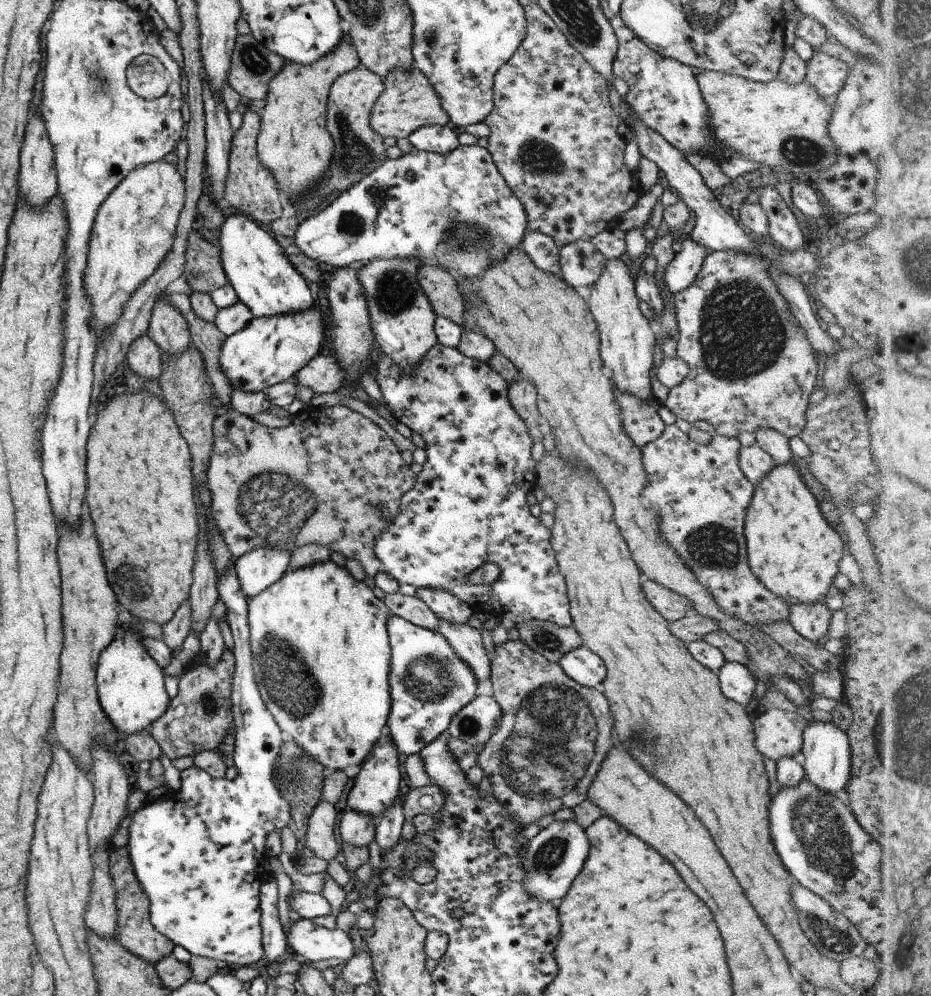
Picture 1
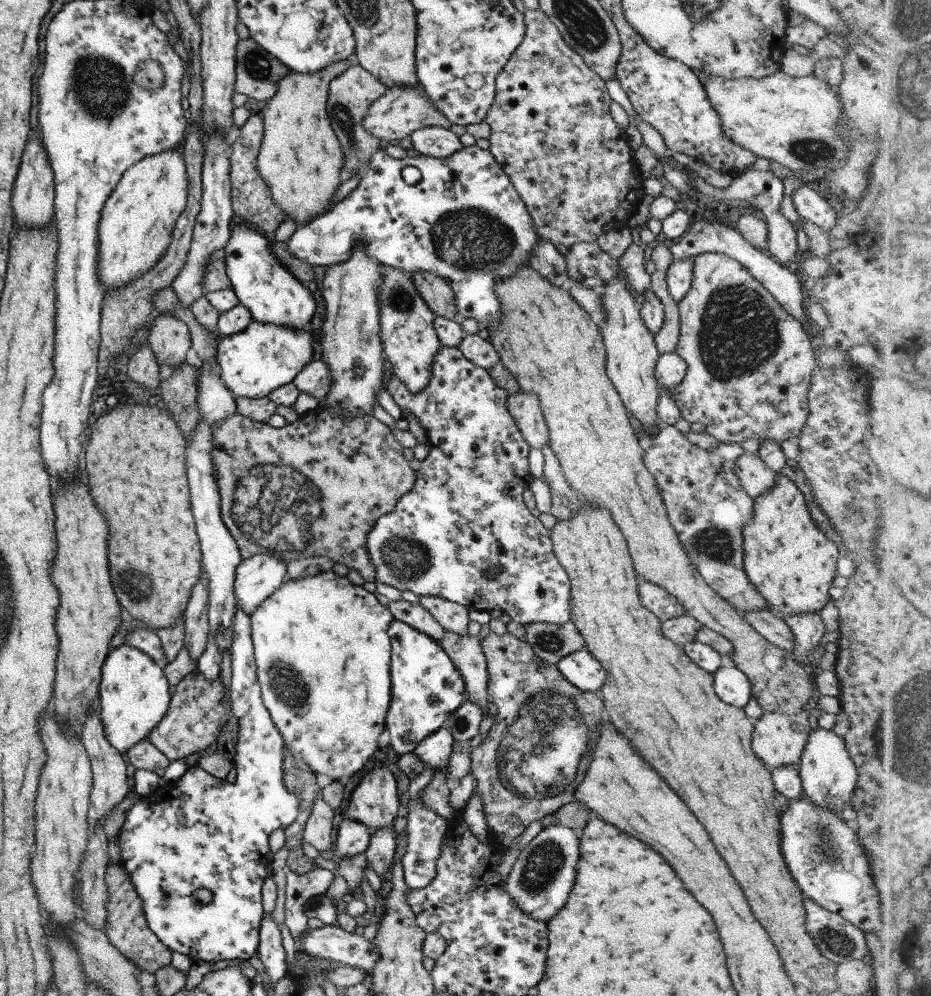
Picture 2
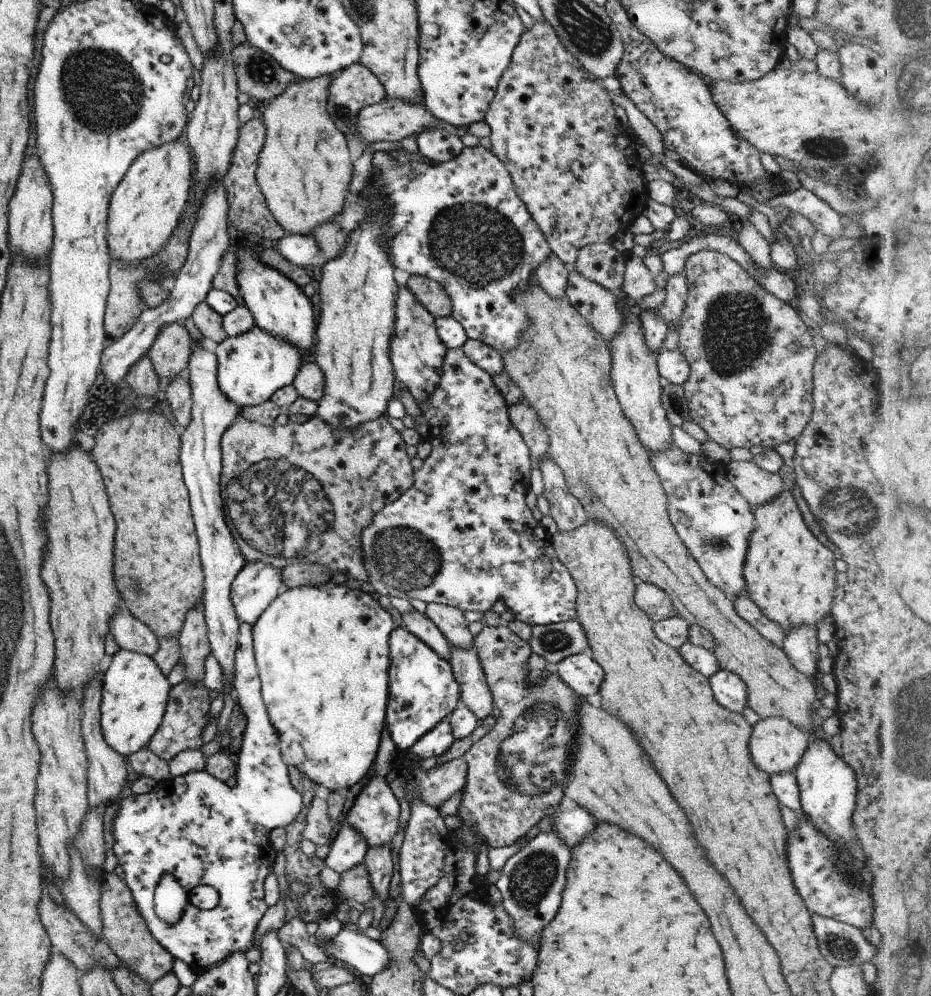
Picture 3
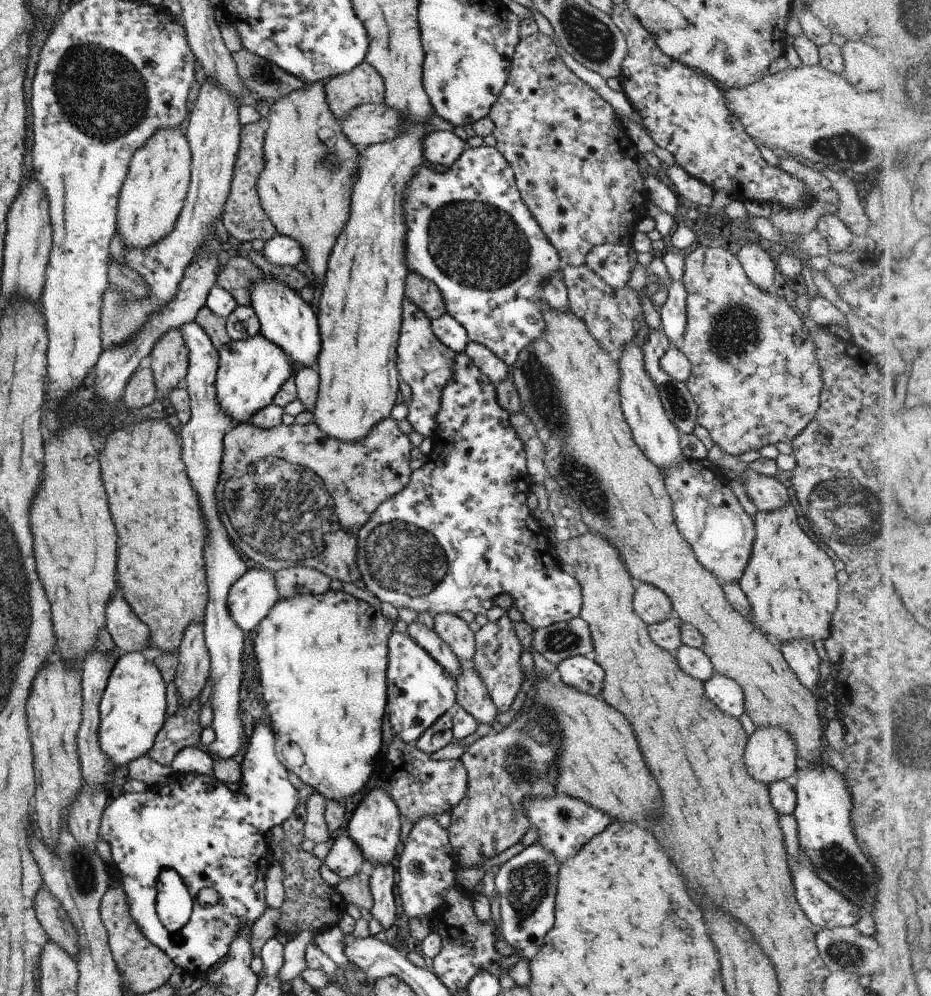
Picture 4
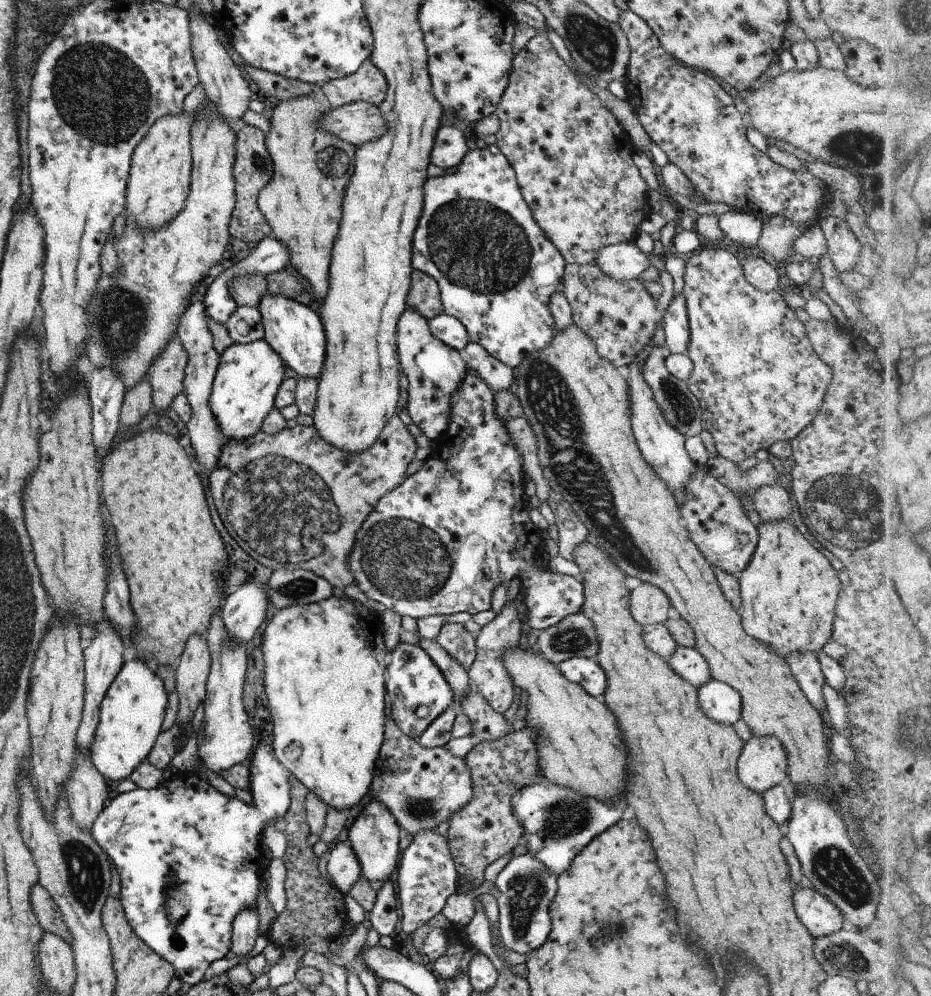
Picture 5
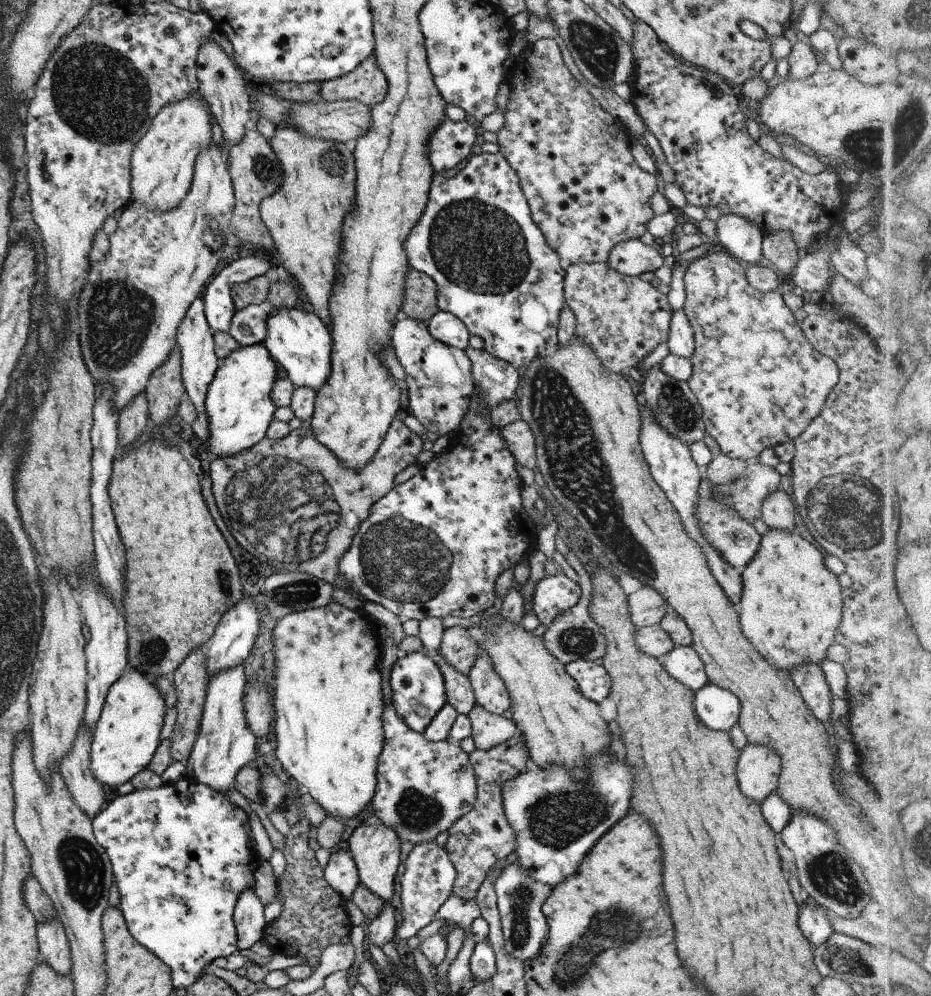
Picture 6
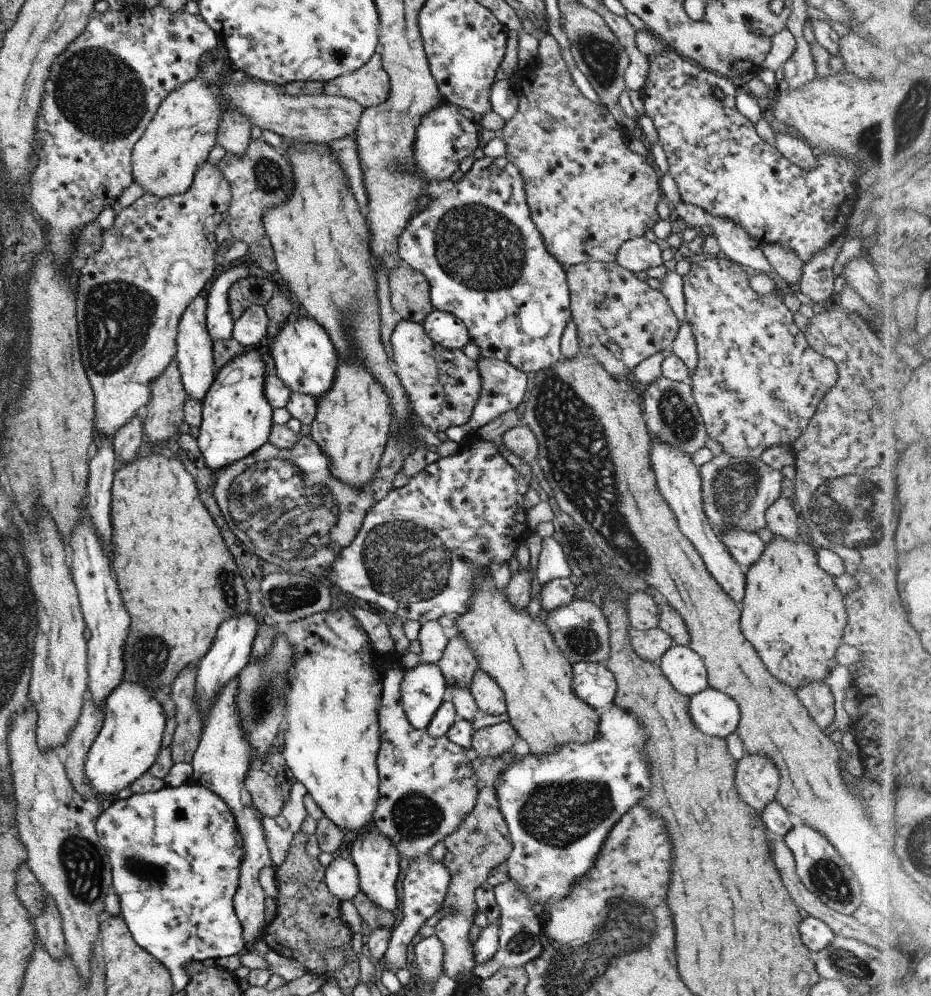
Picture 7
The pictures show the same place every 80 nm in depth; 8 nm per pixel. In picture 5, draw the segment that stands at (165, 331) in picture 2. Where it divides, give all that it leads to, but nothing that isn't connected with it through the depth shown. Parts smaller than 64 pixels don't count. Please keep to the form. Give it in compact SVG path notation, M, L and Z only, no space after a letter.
M174 332L165 346L155 355L145 376L149 381L153 409L165 409L173 397L183 391L182 380L187 353Z

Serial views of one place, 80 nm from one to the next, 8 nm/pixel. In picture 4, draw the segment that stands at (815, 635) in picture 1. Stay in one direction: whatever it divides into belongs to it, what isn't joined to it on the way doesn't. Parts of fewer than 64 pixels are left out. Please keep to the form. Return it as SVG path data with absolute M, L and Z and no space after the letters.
M807 639L783 641L779 650L799 682L813 692L815 684L820 680L820 660L812 642Z

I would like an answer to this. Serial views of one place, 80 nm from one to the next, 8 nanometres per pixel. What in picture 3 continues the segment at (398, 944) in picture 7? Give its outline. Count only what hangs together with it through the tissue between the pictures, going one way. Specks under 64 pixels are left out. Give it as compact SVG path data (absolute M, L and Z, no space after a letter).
M410 792L408 800L409 819L404 828L404 837L398 853L397 872L399 872L399 894L413 909L421 897L438 880L441 874L442 858L447 848L448 833L451 830L438 813L438 809L425 804L419 794Z

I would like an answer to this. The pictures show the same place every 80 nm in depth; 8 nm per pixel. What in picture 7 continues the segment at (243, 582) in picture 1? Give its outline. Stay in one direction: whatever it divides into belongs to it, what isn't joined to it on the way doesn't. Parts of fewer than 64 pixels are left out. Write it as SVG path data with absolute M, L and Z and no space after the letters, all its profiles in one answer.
M241 613L224 620L215 631L207 652L198 660L195 675L196 703L202 716L208 711L214 694L250 662L250 648L256 635L256 620L249 613Z

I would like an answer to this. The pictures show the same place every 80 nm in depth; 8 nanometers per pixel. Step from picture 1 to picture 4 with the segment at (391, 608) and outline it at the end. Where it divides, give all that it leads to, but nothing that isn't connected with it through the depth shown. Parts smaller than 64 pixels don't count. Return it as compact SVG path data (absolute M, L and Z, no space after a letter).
M418 620L411 621L406 630L408 635L421 647L429 656L441 665L453 678L461 670L458 658L453 651L435 634L433 629L424 627Z

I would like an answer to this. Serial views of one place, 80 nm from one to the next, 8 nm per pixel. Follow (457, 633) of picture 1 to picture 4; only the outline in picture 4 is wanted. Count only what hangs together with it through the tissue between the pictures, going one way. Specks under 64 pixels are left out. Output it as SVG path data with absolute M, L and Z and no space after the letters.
M471 660L459 662L461 670L454 678L456 682L456 703L477 722L492 725L496 708L486 686L476 673Z

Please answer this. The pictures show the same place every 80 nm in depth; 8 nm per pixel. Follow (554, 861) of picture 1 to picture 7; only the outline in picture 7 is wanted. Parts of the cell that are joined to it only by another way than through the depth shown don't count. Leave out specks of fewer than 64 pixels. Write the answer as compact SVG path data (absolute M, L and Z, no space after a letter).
M507 879L494 886L493 894L495 894L494 899L500 912L498 916L498 945L491 960L472 968L471 976L480 979L491 976L501 967L523 967L527 961L533 960L541 954L542 926L537 918L538 909L534 906L534 902L524 895L520 886L513 879Z

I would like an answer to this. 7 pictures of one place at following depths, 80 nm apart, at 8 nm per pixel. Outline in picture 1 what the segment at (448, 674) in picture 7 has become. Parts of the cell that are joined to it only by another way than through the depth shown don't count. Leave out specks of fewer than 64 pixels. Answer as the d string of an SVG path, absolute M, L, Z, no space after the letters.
M419 587L415 594L433 611L437 619L463 624L473 613L466 602L443 589Z

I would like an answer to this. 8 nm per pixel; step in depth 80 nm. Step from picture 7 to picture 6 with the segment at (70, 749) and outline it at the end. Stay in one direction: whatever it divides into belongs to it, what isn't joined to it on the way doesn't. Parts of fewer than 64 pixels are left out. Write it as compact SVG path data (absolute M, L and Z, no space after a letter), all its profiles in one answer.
M80 725L69 754L60 760L57 768L75 806L91 820L105 804L103 785L89 768L92 732Z

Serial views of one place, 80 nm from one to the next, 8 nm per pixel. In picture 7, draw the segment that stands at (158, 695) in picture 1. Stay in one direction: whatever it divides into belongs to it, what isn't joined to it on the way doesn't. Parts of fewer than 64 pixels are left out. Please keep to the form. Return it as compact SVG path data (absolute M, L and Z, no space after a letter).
M122 681L106 696L102 723L90 744L84 775L97 794L117 794L136 781L153 764L161 748L166 716L160 702L138 682Z

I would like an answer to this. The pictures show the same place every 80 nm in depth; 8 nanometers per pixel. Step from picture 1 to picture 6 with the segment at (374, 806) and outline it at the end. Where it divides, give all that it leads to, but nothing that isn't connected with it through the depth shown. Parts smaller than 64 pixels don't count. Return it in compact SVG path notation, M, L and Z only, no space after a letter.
M375 813L369 814L348 838L348 851L357 867L360 883L382 901L389 901L393 894L393 882L399 866L399 845L400 840L393 829L386 827Z

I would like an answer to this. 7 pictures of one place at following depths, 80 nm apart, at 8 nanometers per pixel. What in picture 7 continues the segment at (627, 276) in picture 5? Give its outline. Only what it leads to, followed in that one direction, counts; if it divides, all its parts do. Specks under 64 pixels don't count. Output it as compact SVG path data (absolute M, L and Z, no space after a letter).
M644 237L622 242L615 251L614 262L629 272L643 272L647 268L655 268L662 264L660 250L654 242Z

